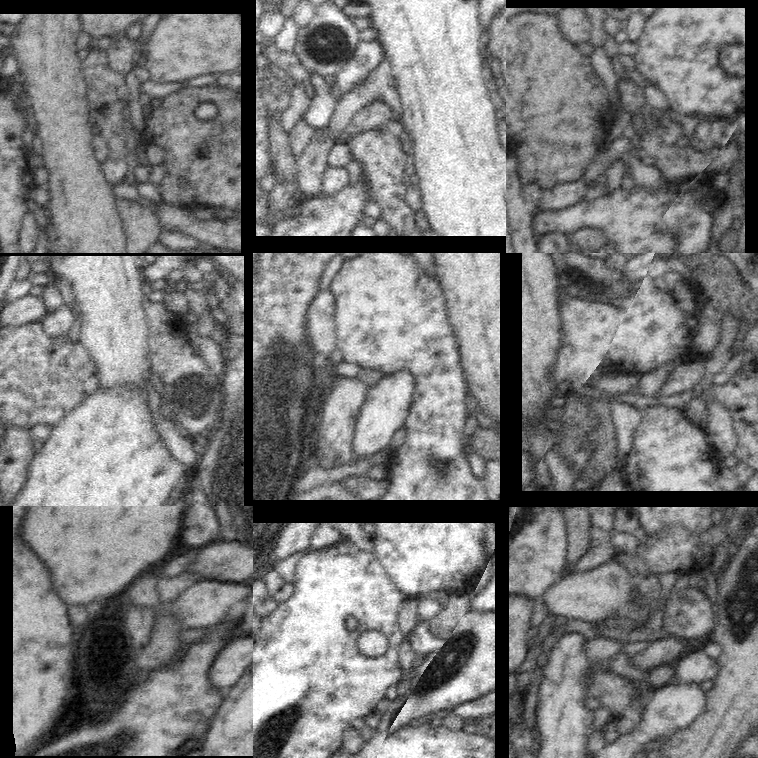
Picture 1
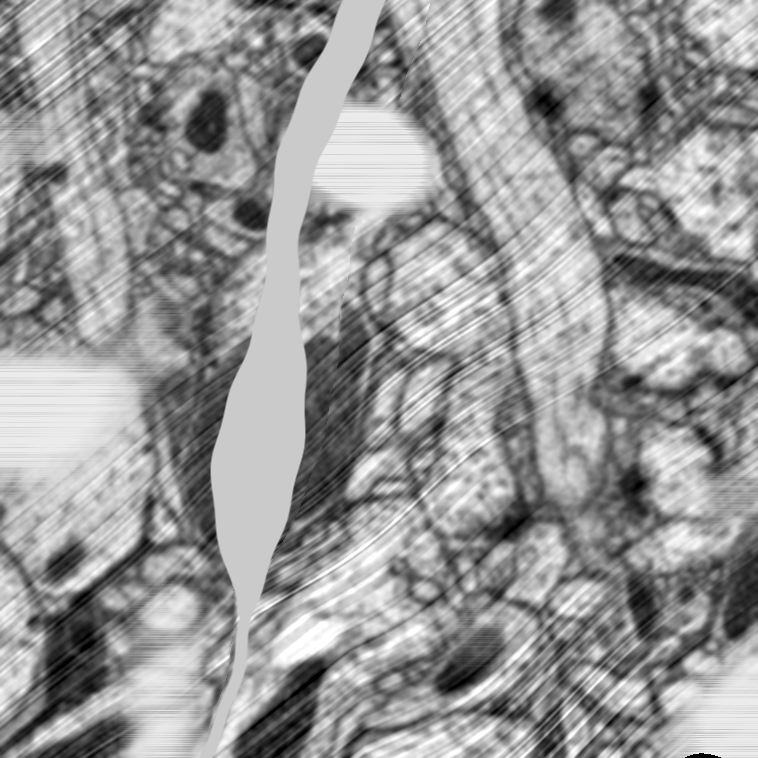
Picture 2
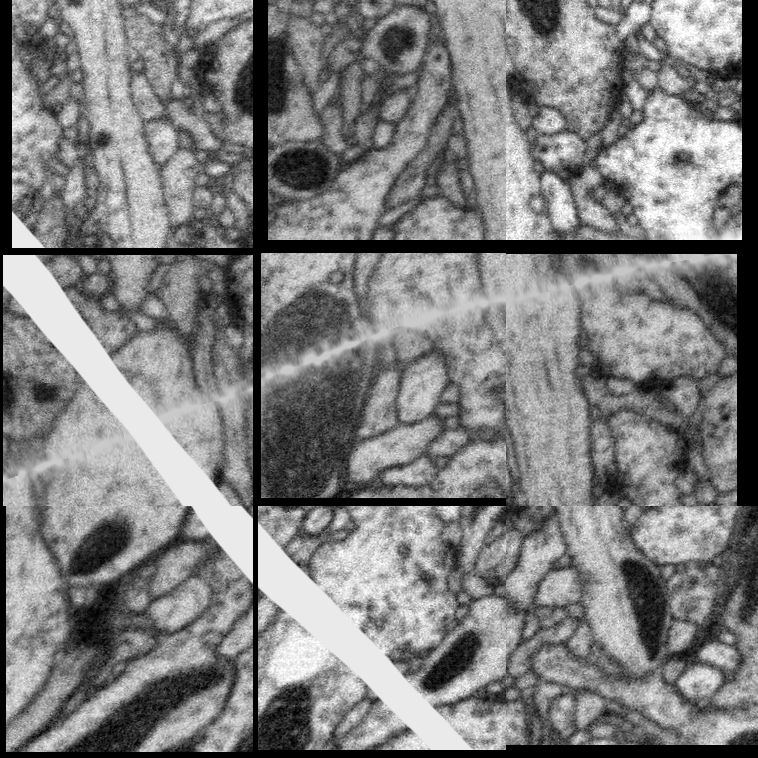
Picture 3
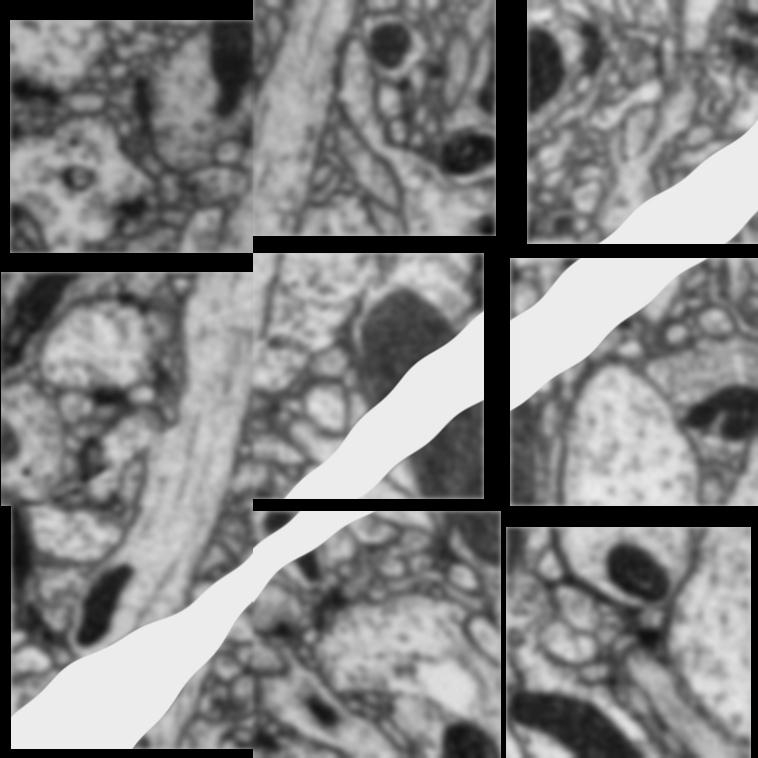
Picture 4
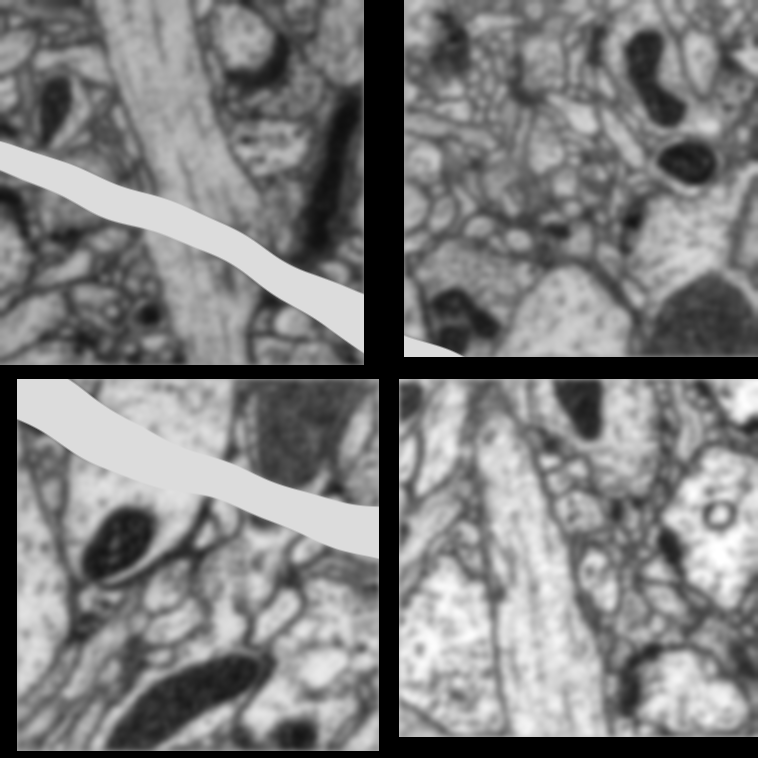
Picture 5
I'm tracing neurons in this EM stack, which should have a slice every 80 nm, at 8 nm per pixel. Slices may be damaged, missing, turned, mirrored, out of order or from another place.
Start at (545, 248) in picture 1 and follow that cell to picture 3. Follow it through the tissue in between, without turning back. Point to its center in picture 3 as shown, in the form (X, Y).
(590, 211)

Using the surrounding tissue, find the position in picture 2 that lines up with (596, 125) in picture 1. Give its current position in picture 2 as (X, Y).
(640, 83)

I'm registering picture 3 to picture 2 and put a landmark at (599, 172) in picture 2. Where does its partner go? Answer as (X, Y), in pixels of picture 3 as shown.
(563, 154)

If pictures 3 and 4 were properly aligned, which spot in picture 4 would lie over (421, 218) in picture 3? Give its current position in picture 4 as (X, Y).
(359, 211)

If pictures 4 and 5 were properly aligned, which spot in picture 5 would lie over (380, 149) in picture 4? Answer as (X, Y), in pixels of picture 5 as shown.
(404, 516)

